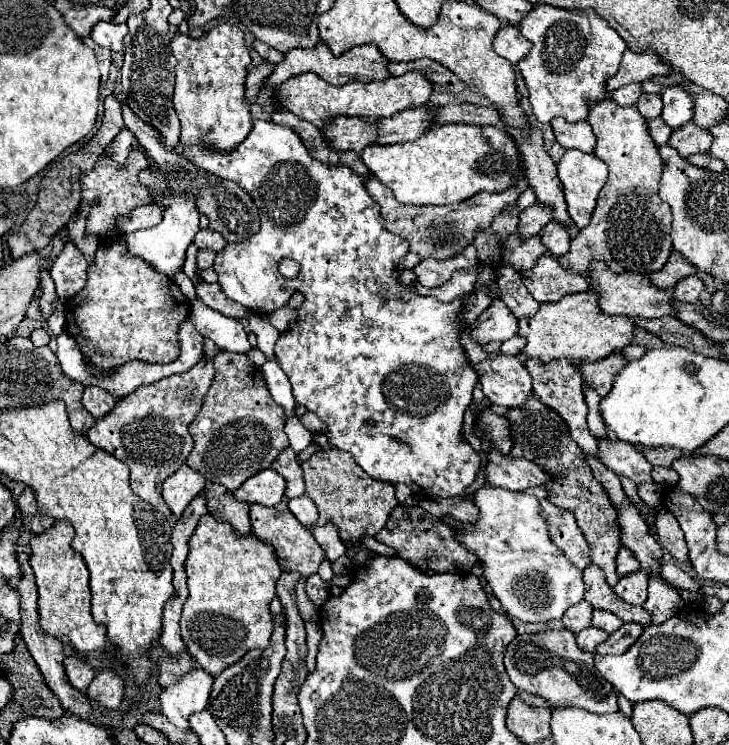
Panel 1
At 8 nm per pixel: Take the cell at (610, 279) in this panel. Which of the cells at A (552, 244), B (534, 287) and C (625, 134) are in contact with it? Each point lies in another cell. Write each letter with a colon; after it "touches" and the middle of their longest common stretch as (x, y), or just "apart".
A: apart
B: touches (588, 280)
C: touches (613, 270)

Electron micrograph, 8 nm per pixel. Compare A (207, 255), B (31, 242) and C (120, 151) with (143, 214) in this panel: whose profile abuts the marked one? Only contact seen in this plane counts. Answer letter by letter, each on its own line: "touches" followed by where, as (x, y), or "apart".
A: apart
B: apart
C: apart

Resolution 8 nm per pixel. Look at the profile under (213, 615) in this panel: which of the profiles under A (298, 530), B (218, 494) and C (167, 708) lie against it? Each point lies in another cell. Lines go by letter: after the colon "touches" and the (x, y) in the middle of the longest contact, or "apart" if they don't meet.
A: touches (272, 546)
B: touches (229, 523)
C: touches (206, 670)

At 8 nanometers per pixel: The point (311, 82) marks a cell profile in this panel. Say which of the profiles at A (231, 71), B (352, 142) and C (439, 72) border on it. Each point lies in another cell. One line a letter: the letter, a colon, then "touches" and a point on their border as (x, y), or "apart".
A: apart
B: touches (339, 116)
C: touches (414, 71)

